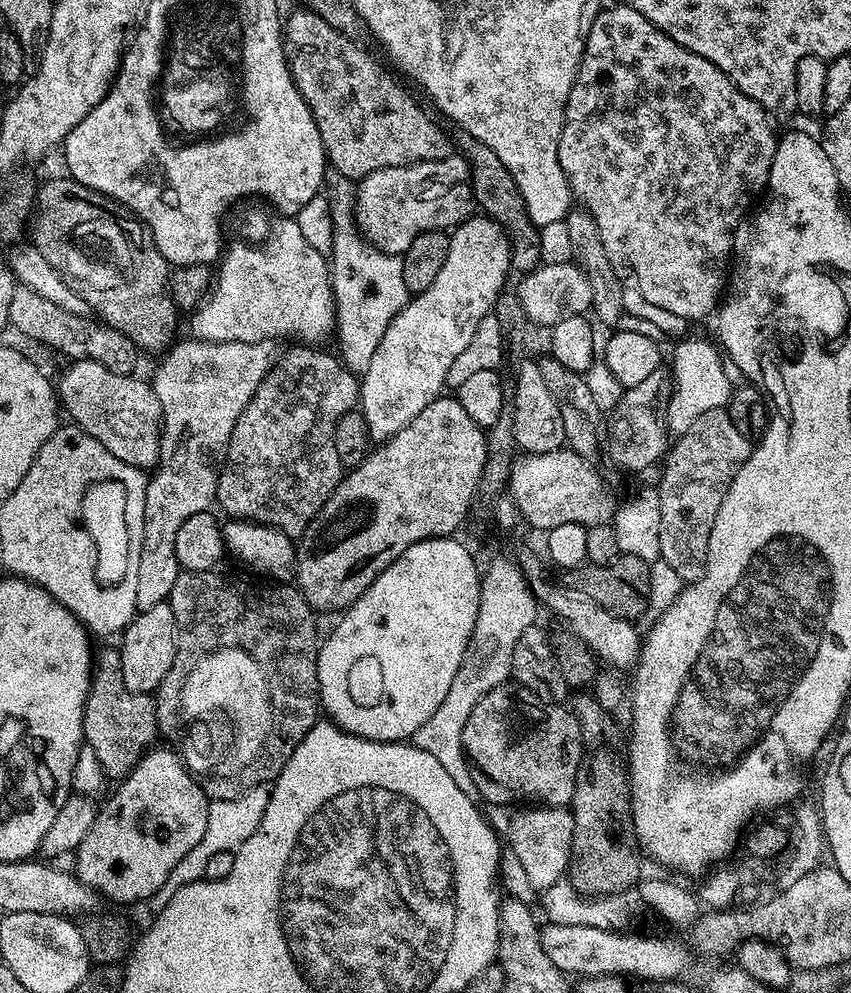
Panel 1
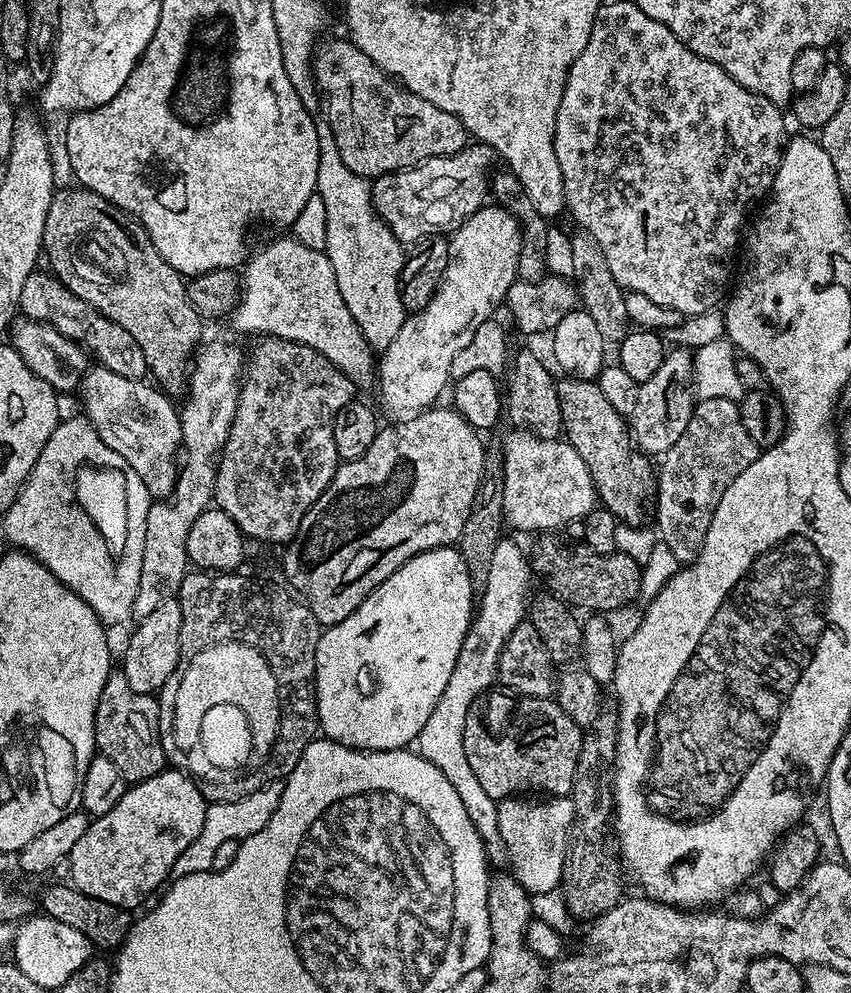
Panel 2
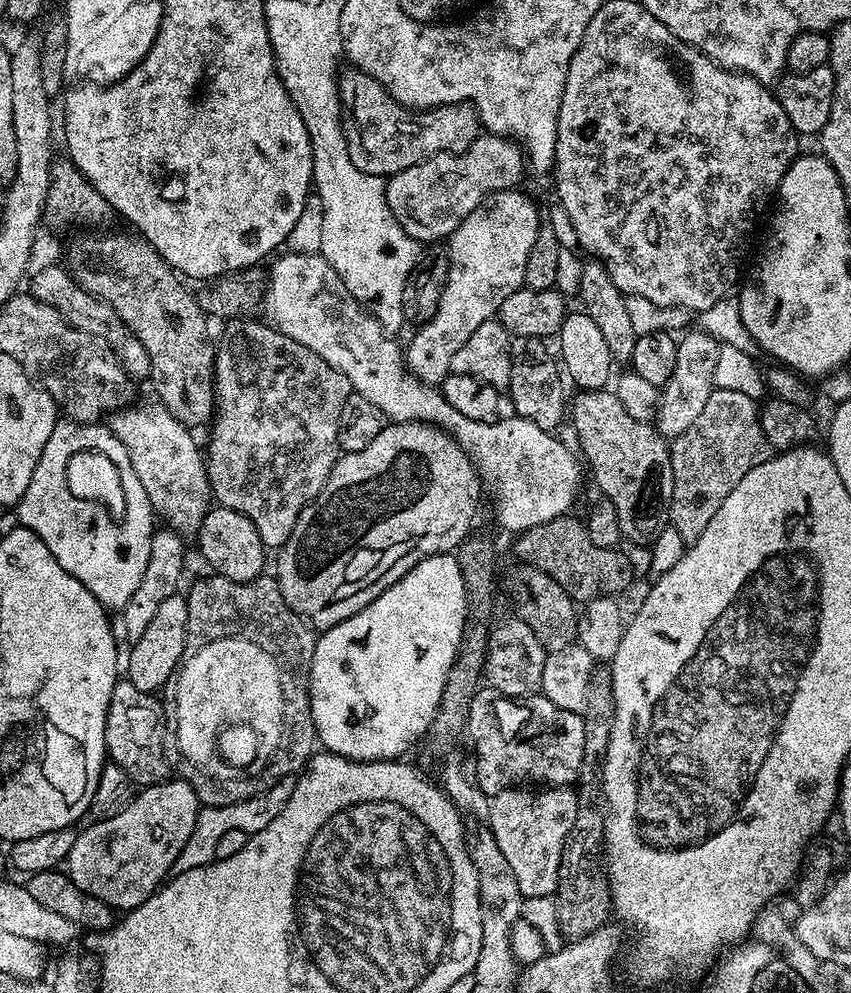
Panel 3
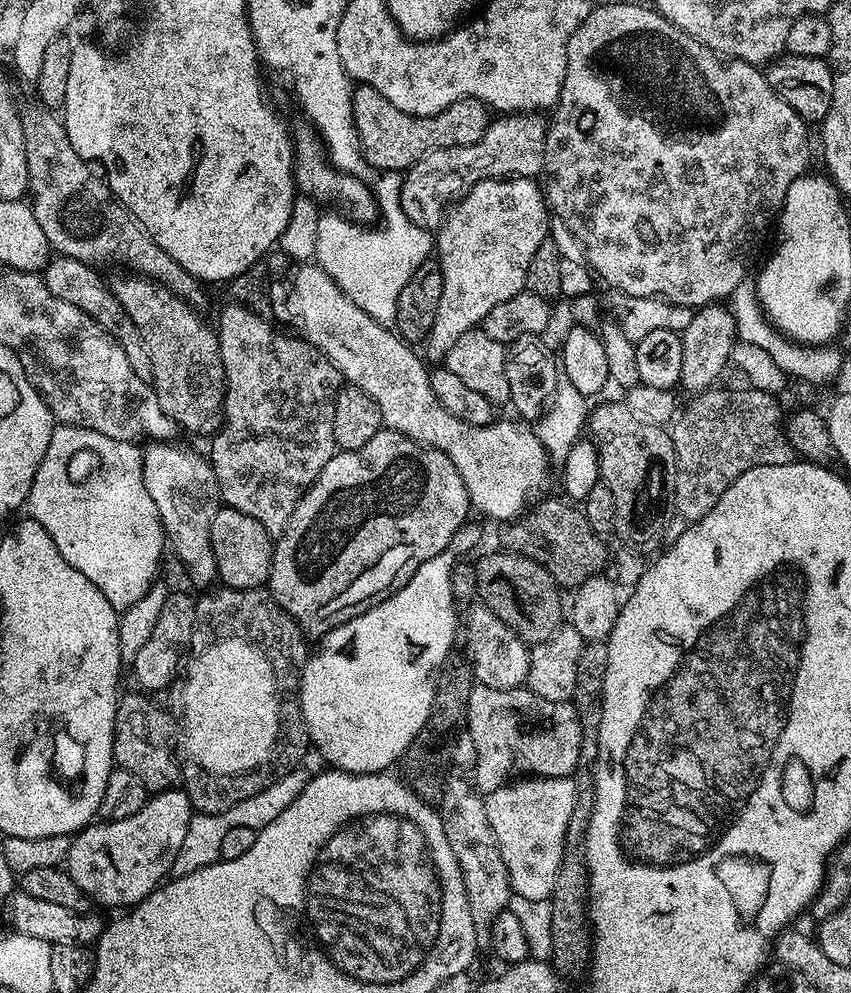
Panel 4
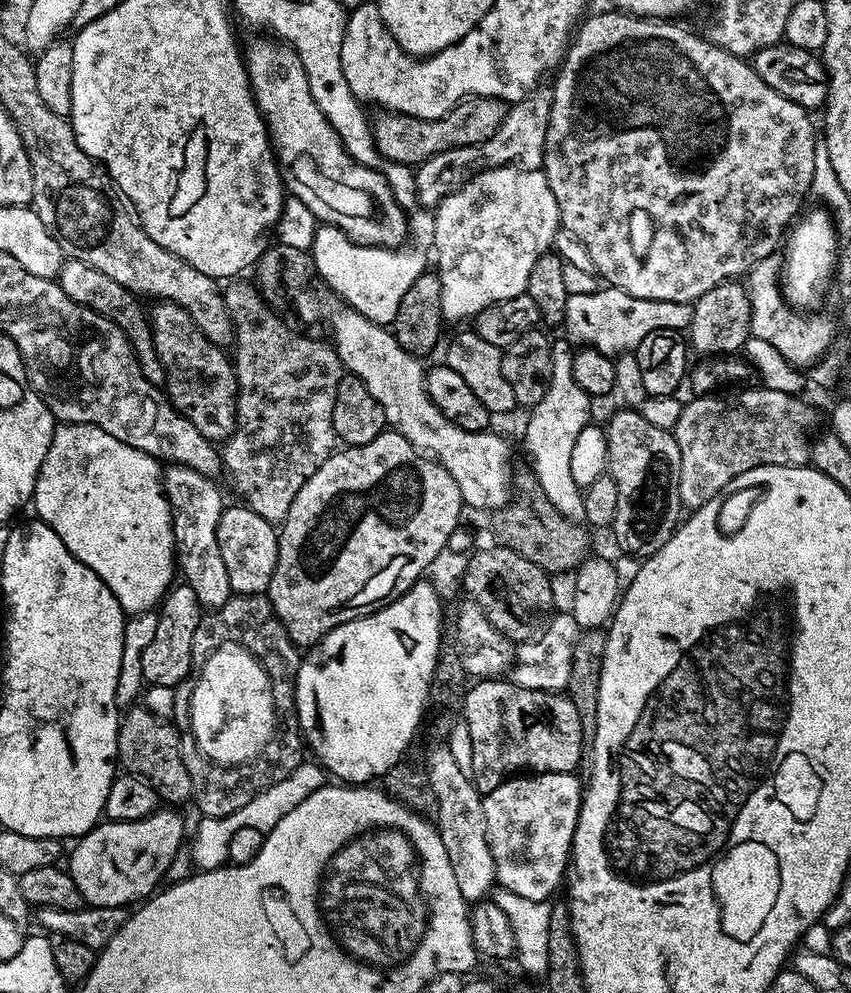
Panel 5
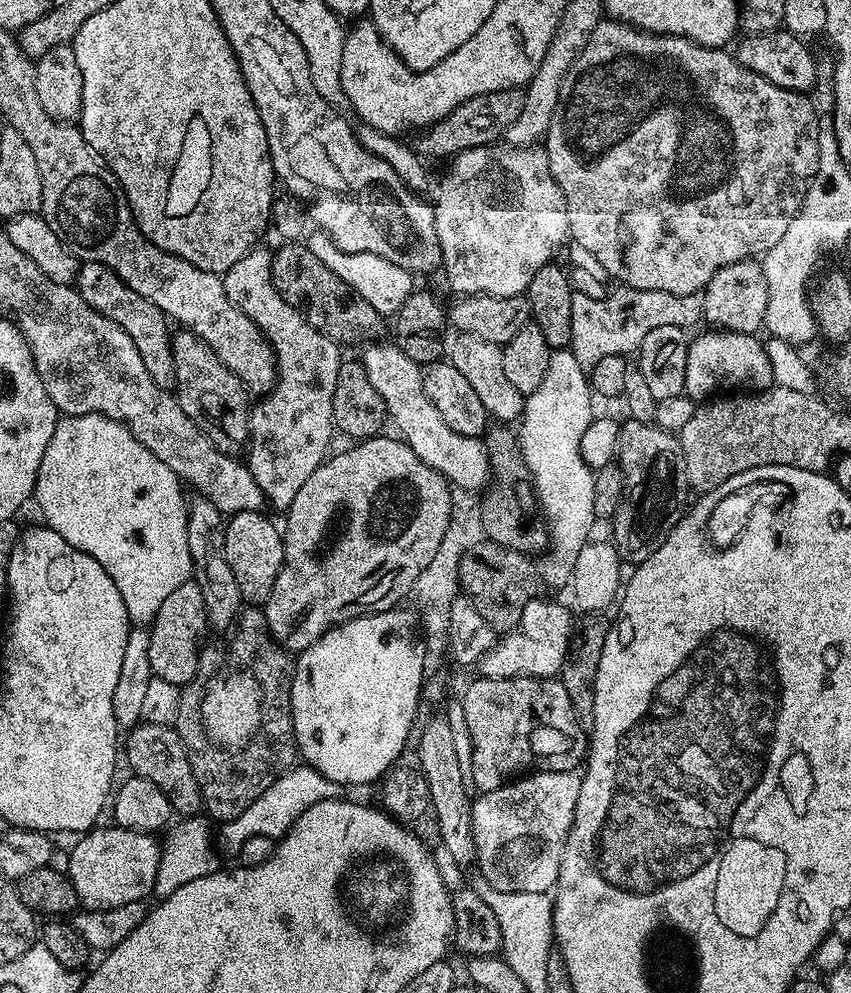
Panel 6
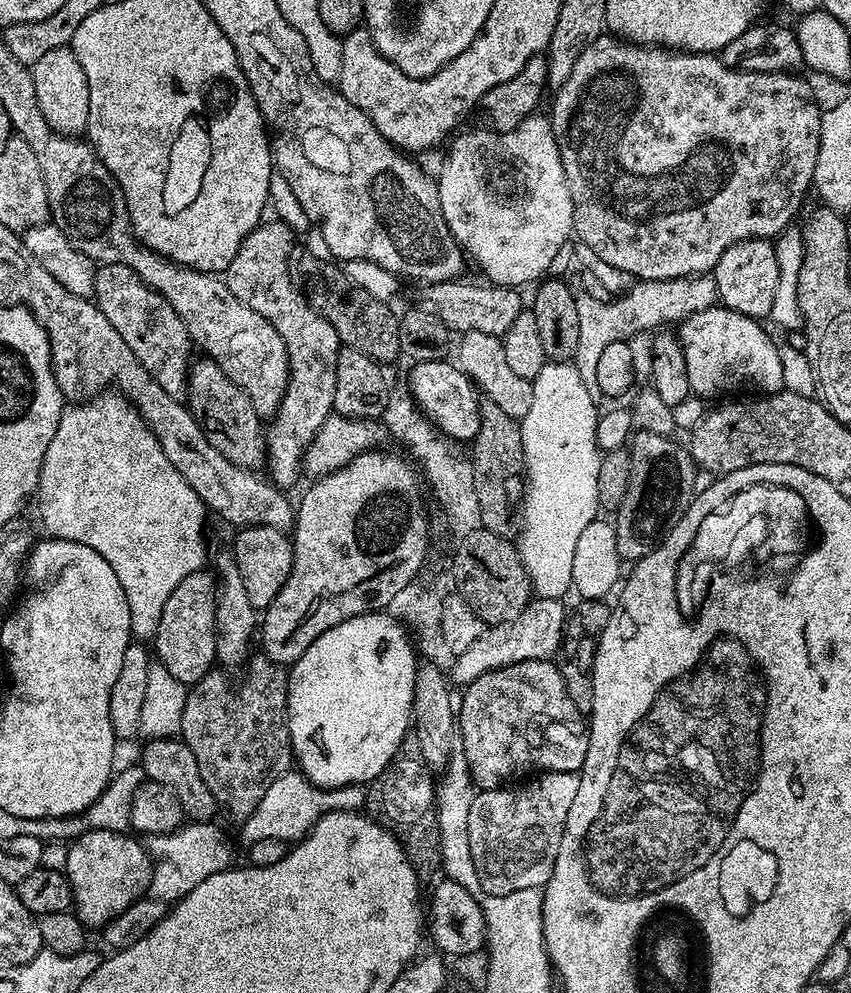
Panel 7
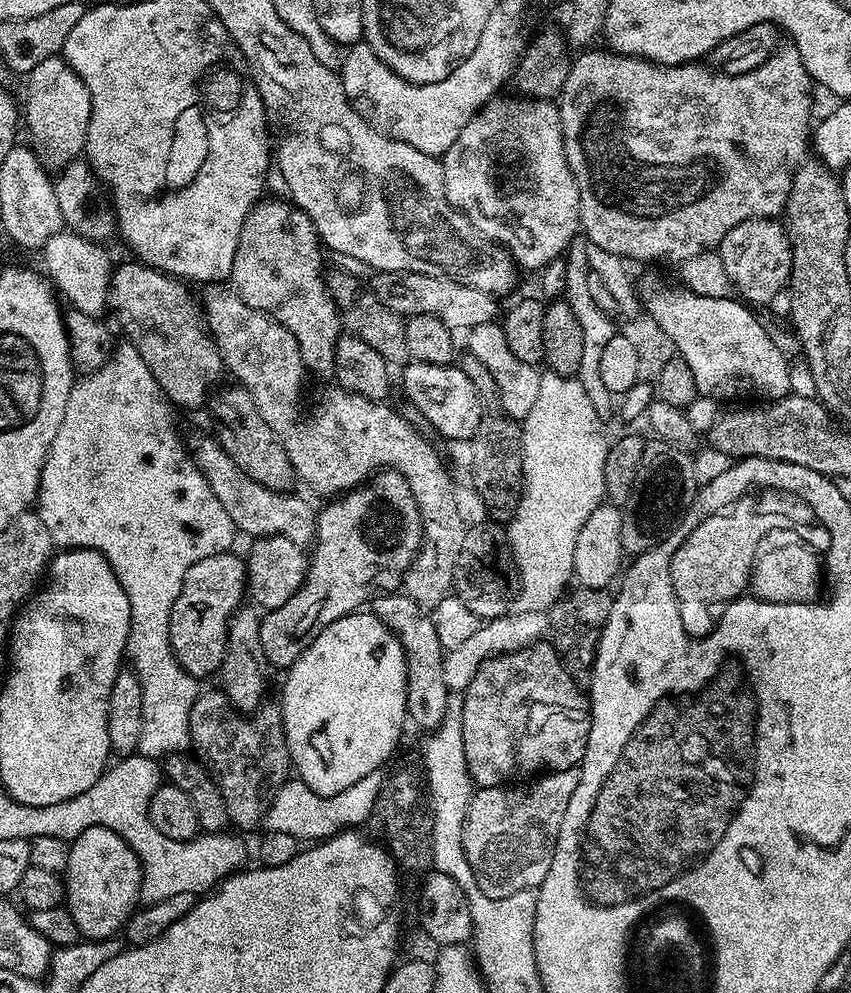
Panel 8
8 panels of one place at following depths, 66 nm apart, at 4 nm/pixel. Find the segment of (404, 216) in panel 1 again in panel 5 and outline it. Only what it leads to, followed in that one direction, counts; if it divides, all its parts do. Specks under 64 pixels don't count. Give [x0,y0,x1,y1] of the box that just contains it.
[415,86,551,209]

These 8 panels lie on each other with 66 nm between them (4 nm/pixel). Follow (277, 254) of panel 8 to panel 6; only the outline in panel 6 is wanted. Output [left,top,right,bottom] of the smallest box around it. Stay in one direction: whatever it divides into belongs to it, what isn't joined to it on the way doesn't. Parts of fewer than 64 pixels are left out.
[222,246,342,510]

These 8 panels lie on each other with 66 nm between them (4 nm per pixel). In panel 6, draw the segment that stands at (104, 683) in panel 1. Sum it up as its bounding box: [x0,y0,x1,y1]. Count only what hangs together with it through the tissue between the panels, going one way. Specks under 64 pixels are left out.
[122,724,204,816]

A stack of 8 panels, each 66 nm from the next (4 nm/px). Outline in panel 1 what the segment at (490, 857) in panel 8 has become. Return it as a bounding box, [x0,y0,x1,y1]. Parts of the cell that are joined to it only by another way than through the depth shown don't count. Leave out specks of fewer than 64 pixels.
[506,806,574,890]

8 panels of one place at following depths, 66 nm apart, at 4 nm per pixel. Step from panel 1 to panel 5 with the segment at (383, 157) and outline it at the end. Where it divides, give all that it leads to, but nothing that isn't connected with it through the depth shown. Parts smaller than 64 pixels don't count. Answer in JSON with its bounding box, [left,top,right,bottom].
[370,96,509,166]

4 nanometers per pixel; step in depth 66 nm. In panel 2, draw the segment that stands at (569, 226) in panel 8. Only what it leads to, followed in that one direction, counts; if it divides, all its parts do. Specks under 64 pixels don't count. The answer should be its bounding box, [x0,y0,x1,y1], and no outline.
[378,206,522,418]

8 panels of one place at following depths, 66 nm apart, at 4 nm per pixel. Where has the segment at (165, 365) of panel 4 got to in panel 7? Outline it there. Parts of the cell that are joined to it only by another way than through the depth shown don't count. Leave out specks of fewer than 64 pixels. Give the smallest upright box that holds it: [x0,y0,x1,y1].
[186,359,268,469]

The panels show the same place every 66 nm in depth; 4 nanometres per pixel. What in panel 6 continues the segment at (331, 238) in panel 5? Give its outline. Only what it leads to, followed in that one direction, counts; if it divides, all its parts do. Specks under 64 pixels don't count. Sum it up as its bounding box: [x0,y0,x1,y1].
[306,231,414,317]

